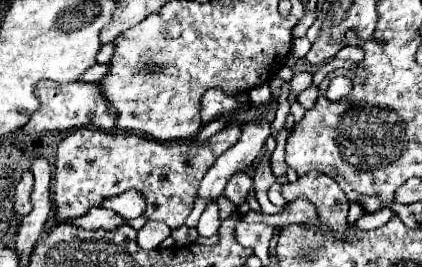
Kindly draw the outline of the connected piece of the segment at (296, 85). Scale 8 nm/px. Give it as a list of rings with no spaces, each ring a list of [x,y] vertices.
[[[310,72],[294,74],[294,78],[290,80],[290,92],[294,92],[294,94],[300,94],[300,92],[306,90],[308,86],[312,86],[312,74],[310,74]]]

